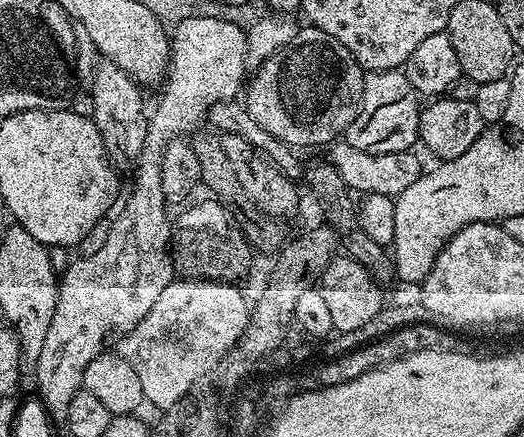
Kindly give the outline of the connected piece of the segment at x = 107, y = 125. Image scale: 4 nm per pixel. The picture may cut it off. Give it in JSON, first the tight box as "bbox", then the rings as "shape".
{"bbox":[91,61,149,169],"shape":[[[101,61],[93,68],[91,80],[93,114],[91,118],[93,124],[99,129],[99,137],[103,137],[103,145],[107,149],[110,161],[118,169],[132,168],[141,158],[143,145],[147,141],[149,115],[147,107],[145,111],[145,99],[141,96],[141,91],[139,84],[123,73],[119,65]]]}

